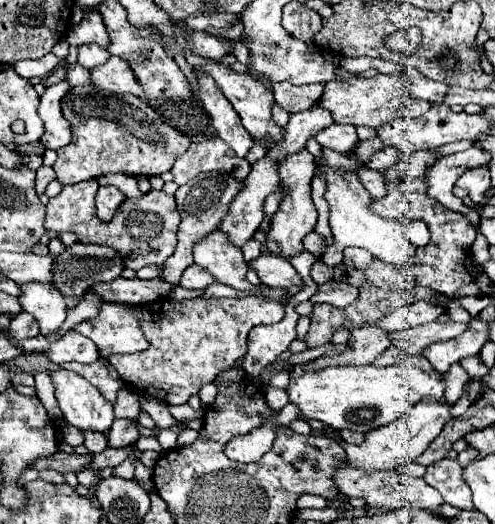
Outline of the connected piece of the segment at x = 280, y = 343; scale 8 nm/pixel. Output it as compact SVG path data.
M293 305L285 307L285 317L279 323L257 325L249 331L247 345L249 351L243 359L243 369L249 377L259 377L261 369L273 363L283 351L287 351L289 343L295 339L295 325L299 315Z

